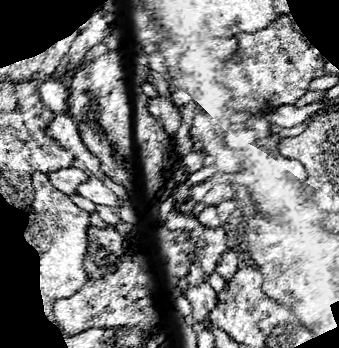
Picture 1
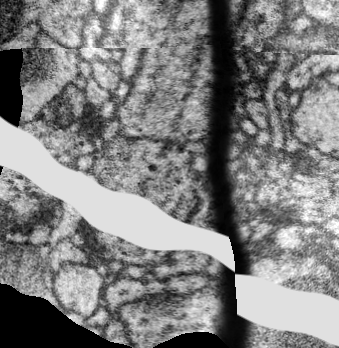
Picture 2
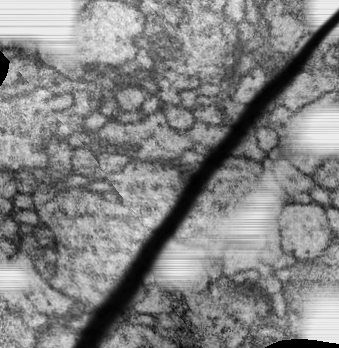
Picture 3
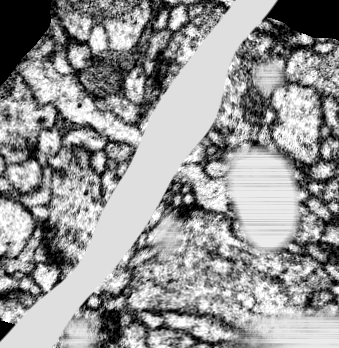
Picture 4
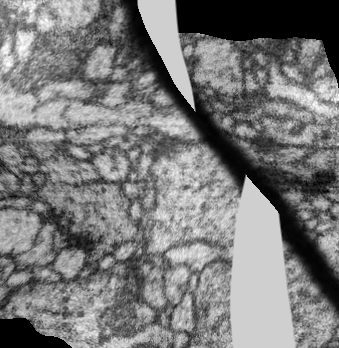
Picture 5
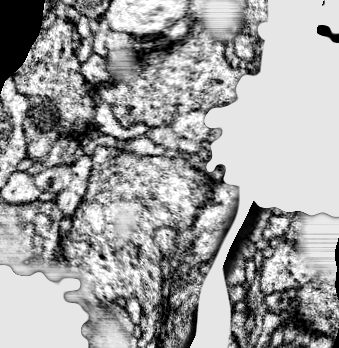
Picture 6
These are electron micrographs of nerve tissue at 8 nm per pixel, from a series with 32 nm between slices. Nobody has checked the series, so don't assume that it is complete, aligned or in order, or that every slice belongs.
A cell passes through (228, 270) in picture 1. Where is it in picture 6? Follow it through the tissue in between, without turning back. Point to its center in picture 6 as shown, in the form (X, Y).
(244, 48)

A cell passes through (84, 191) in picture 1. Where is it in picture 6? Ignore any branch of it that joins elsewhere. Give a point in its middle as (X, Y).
(56, 178)

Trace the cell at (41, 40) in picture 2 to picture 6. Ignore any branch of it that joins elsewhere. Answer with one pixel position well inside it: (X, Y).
(19, 189)

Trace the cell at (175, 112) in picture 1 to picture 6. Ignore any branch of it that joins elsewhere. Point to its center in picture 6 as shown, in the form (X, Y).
(164, 239)

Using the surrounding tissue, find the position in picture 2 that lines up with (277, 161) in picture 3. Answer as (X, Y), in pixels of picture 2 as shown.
(146, 288)

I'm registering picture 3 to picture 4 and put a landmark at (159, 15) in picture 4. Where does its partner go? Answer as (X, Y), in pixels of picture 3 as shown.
(255, 10)

